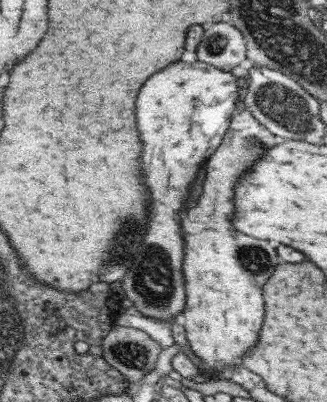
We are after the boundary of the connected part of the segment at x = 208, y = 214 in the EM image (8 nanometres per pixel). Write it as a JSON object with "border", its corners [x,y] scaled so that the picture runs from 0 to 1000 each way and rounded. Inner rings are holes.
{"border":[[[749,271],[734,284],[709,294],[706,318],[673,361],[673,371],[648,386],[636,400],[636,440],[624,450],[624,475],[606,500],[599,520],[575,525],[575,540],[560,545],[563,629],[563,679],[572,692],[572,769],[557,779],[557,808],[569,823],[569,838],[590,881],[615,891],[627,908],[642,910],[630,928],[651,943],[703,938],[709,915],[737,908],[752,878],[783,858],[795,838],[795,818],[807,803],[807,709],[832,689],[838,664],[856,649],[844,614],[826,600],[801,600],[783,590],[752,590],[740,575],[728,575],[709,555],[716,530],[722,530],[722,505],[716,505],[716,480],[728,455],[740,450],[746,430],[765,425],[795,391],[813,381],[813,371],[832,371],[856,361],[862,346],[807,316],[777,286]]]}

